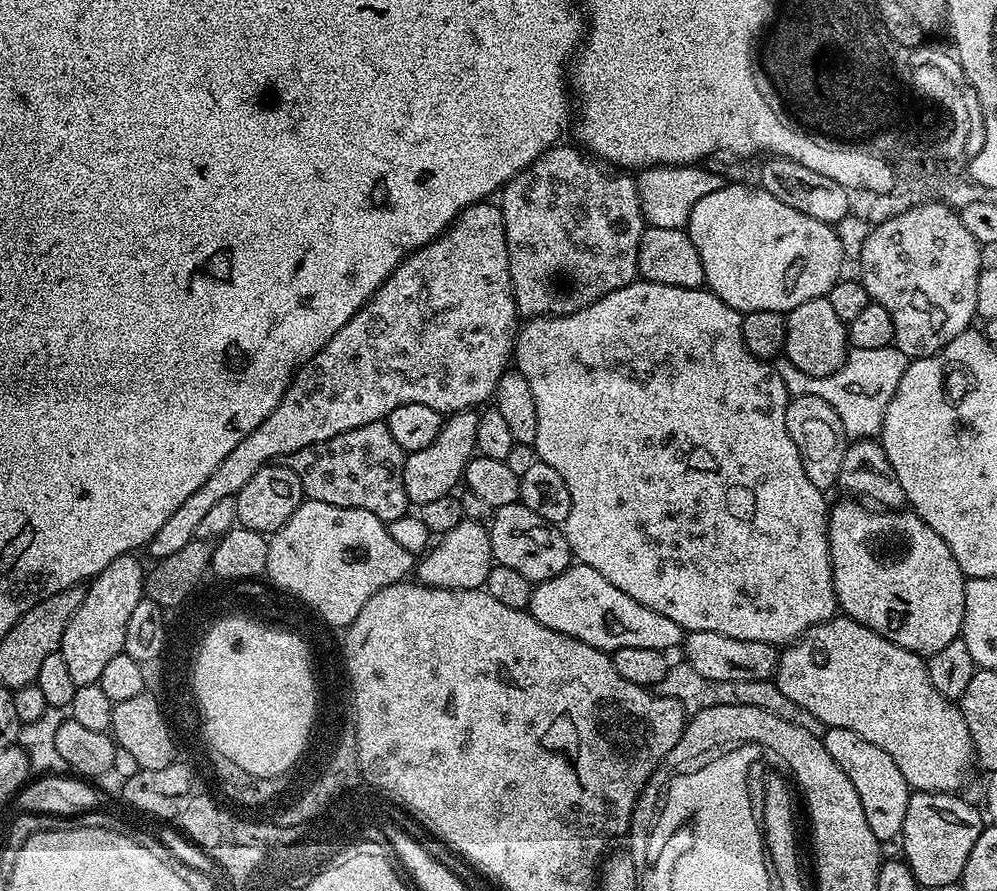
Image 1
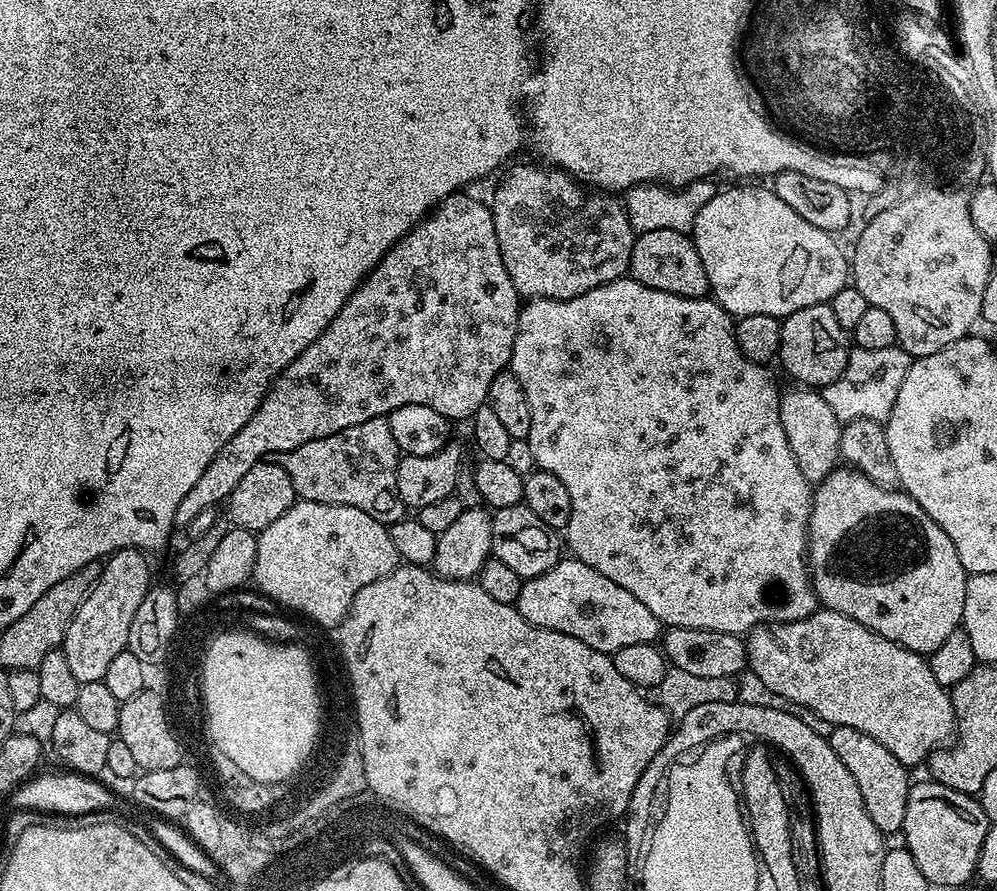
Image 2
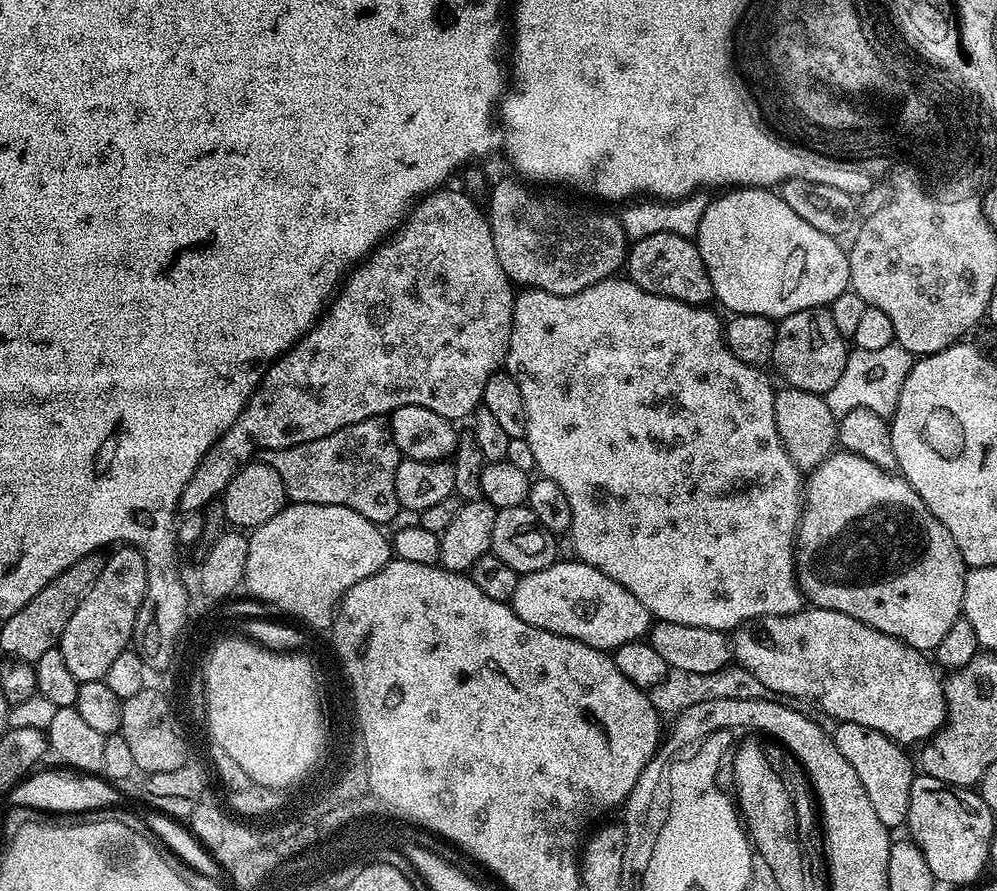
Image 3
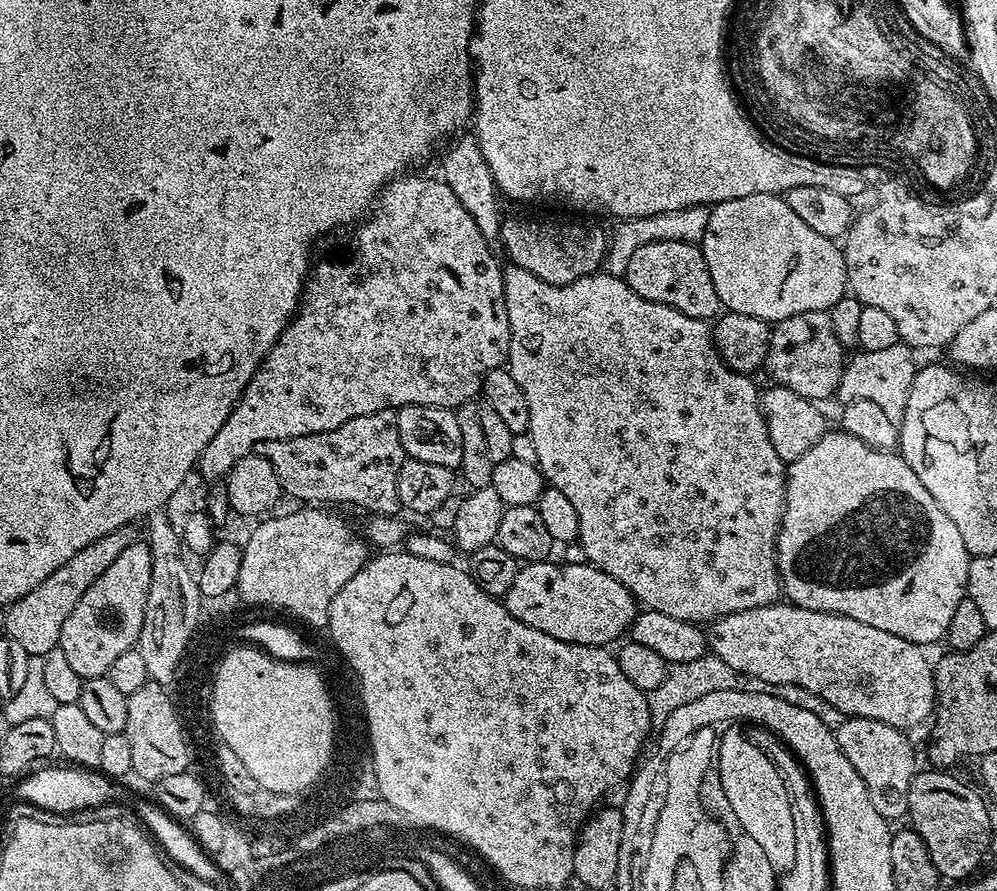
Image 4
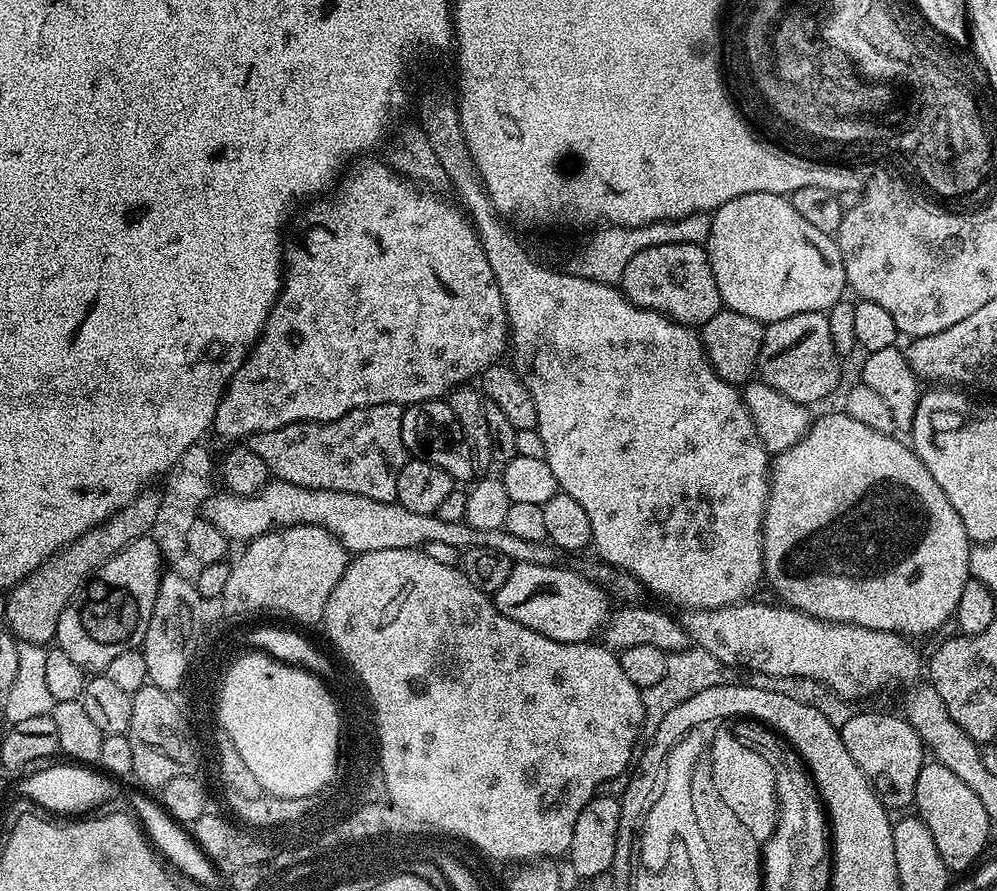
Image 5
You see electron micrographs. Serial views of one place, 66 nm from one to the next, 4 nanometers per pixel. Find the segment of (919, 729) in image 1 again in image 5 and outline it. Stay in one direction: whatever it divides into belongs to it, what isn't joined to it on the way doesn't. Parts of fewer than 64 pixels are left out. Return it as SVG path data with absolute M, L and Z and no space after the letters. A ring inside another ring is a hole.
M741 602L710 610L689 608L679 613L678 619L684 627L684 633L695 647L706 650L706 654L718 658L718 662L729 669L745 668L748 672L761 672L765 678L774 676L810 678L822 682L831 692L837 692L849 702L876 696L887 688L898 687L899 684L912 686L921 679L922 660L920 664L919 654L898 632L879 632L853 624L831 624L829 620L815 620L813 616L799 612L797 608L789 608L780 602L748 603L752 602Z

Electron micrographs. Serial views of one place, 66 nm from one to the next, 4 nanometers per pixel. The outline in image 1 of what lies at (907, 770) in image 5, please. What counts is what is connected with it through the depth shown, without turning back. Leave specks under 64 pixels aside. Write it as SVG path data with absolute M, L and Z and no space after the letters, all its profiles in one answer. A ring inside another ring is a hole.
M829 728L822 739L830 758L838 762L842 774L846 774L854 790L858 790L858 799L862 801L866 823L870 826L870 830L874 830L874 838L882 842L888 842L895 836L897 839L904 830L910 789L902 770L898 770L894 758L890 758L886 750L878 750L874 742L866 742L866 738L854 734L854 730Z

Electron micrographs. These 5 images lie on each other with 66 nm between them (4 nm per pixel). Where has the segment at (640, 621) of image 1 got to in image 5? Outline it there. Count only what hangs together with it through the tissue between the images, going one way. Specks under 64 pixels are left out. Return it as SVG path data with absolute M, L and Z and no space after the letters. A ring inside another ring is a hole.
M513 563L510 578L494 594L497 610L522 626L563 644L582 644L593 639L610 619L610 597L583 571L571 572L550 564Z

